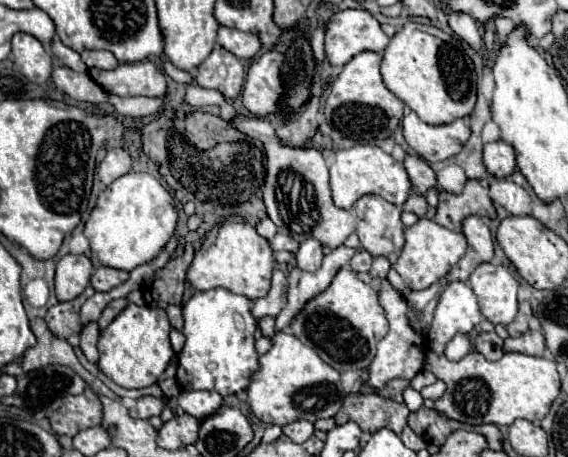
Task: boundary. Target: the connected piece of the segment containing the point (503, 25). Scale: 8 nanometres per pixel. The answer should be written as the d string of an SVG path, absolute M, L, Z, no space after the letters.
M495 19L495 27L497 27L497 37L499 37L499 45L505 45L509 33L513 31L513 23L509 23L509 19Z

